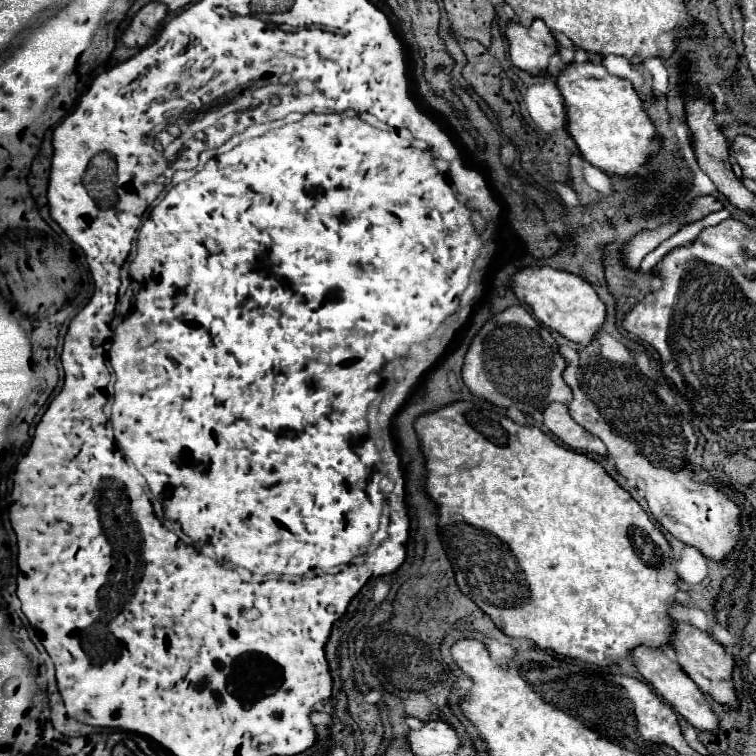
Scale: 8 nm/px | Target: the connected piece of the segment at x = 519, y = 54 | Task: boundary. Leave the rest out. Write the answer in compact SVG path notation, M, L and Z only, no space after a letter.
M517 22L505 26L509 40L511 62L531 76L549 74L549 60L557 56L559 42L543 22L533 22L531 28L523 28Z

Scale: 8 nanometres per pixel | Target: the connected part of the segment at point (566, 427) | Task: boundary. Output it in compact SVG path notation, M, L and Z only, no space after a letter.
M551 404L543 412L545 426L569 448L577 452L595 452L599 456L607 456L607 448L599 438L595 438L591 432L587 432L583 426L579 426L565 404Z

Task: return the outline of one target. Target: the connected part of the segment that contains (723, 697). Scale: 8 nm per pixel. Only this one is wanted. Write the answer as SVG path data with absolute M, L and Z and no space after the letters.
M677 622L675 626L675 640L671 644L675 648L677 660L681 664L681 668L689 674L689 678L693 678L693 682L705 692L709 694L715 702L731 708L731 710L739 710L739 702L735 696L735 690L731 686L733 682L733 670L735 670L735 660L729 652L725 652L725 648L715 642L707 632L691 626L691 624L683 624Z

